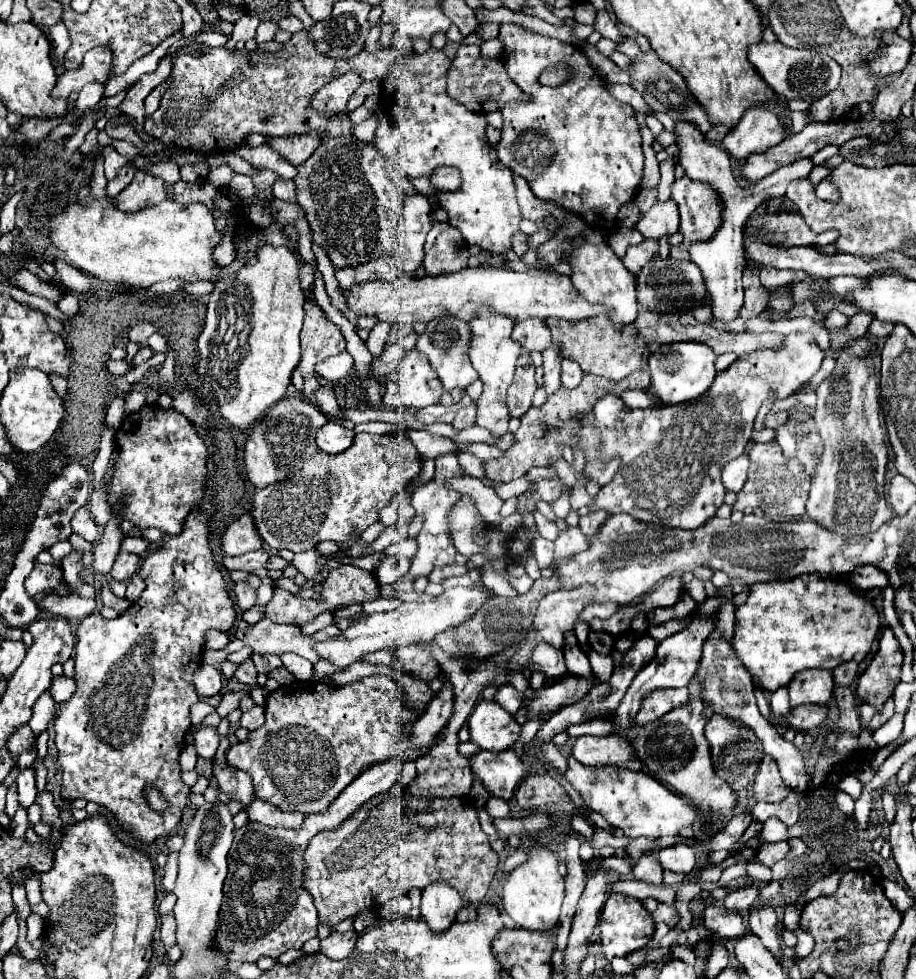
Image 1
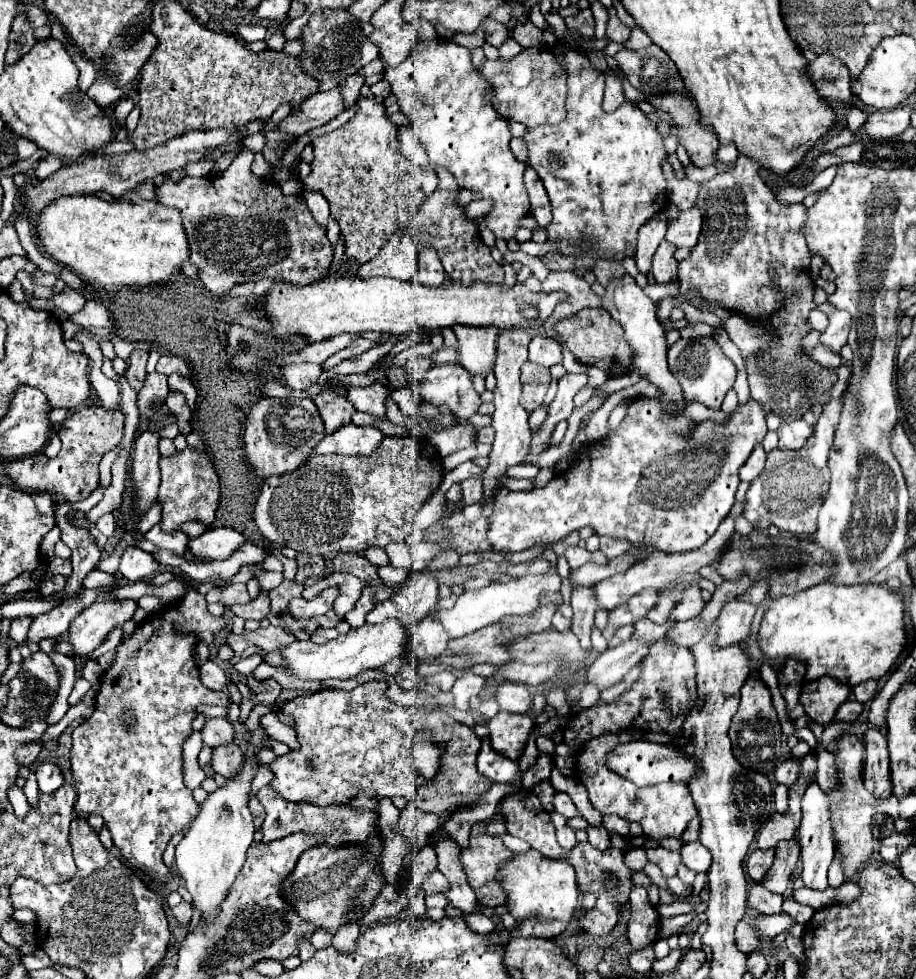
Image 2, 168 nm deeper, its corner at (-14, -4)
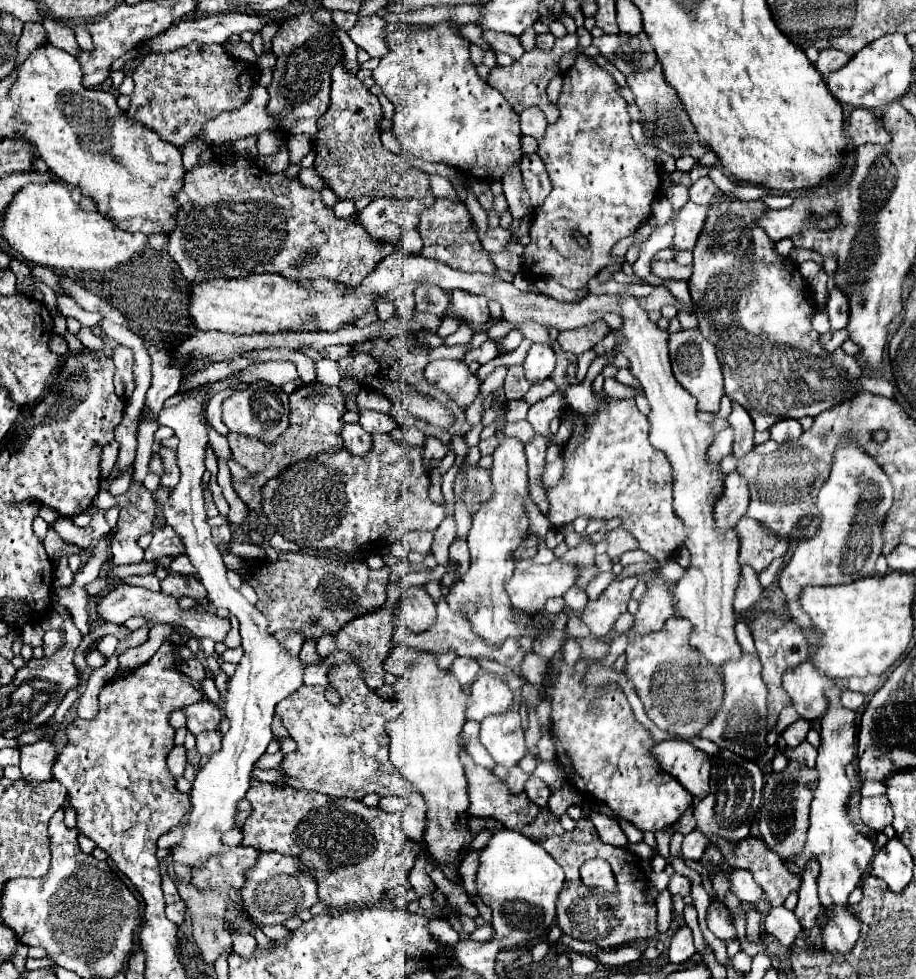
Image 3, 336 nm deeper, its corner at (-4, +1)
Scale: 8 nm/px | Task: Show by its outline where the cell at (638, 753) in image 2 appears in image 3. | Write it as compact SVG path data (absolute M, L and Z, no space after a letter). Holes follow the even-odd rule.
M664 740L658 744L658 762L664 772L674 776L694 798L710 792L712 758L692 742Z

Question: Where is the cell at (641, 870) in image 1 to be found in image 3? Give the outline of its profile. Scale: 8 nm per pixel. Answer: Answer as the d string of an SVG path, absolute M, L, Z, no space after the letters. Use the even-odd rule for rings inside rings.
M674 874L670 880L670 894L680 894L680 896L688 896L690 894L690 880L686 876Z

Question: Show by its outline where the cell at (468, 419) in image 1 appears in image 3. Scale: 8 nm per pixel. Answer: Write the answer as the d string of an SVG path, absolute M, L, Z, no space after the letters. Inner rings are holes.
M426 438L424 442L424 466L428 472L432 472L440 460L446 456L448 452L448 446L442 444L440 440L434 440L434 438Z

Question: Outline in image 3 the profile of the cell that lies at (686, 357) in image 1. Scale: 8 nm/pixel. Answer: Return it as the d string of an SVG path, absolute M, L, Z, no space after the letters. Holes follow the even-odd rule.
M680 330L676 334L670 334L670 360L676 380L698 400L698 410L718 412L720 400L724 396L724 384L716 348L706 338L702 338L698 330Z

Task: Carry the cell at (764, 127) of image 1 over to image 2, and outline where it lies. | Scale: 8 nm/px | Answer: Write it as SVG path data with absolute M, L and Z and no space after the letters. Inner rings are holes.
M738 155L736 165L730 171L720 173L714 179L700 185L696 207L702 211L704 217L702 233L690 257L680 261L678 279L680 283L688 283L690 291L698 291L702 293L702 297L714 299L722 303L726 309L752 317L754 321L770 327L774 343L764 353L760 353L754 363L746 361L746 367L748 367L750 397L766 407L768 429L776 431L782 421L800 419L812 405L816 405L822 393L830 389L830 385L834 383L834 375L830 369L820 367L818 363L814 363L812 359L800 353L800 339L810 331L808 313L816 307L816 303L812 301L814 287L808 279L812 253L808 249L804 235L806 207L804 203L794 203L794 205L780 203L776 195L760 179L758 175L760 167L762 165L756 159Z

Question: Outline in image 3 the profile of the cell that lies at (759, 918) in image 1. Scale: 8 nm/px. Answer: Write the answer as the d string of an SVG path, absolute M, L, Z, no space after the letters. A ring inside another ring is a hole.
M730 866L728 880L730 880L730 890L738 896L742 904L758 904L764 898L764 890L754 882L748 870L738 870L738 868L734 870Z

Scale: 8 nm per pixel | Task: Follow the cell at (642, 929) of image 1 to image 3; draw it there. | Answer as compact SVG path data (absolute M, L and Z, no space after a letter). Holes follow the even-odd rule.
M590 859L584 862L582 870L582 882L590 888L600 888L604 892L614 892L614 874L610 865L602 859Z

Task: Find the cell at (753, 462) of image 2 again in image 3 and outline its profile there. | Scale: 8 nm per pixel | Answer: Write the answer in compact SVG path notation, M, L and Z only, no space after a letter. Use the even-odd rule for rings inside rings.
M732 404L732 414L728 416L728 422L734 430L734 456L742 458L754 448L754 424L750 414L740 406Z

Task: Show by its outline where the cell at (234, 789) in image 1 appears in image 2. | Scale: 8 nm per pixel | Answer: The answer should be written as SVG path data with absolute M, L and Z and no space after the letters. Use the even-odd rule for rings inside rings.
M236 743L216 747L212 753L212 769L226 779L240 773L242 763L244 763L244 753Z

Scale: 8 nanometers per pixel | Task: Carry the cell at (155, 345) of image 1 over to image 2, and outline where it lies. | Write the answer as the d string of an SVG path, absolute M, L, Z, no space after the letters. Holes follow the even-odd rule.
M174 373L168 377L168 384L171 389L181 391L186 395L188 405L190 405L191 411L194 412L198 394L192 381L182 377L179 373Z

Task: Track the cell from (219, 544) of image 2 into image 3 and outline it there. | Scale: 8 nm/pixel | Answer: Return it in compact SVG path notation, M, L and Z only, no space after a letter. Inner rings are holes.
M164 526L160 528L158 532L154 532L154 538L152 538L152 544L146 548L146 554L144 554L144 562L150 562L150 560L158 560L162 556L178 556L182 554L184 548L178 540L178 534L172 532L170 526Z

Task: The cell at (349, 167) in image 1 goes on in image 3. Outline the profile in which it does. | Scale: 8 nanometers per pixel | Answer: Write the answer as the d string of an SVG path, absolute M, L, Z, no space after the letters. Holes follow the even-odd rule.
M338 60L332 68L332 104L318 120L320 132L314 138L316 162L314 168L328 188L336 192L340 200L358 200L364 194L378 196L408 196L408 210L420 214L434 204L434 194L430 190L430 174L414 168L406 158L386 150L380 142L378 120L382 118L380 102L368 92L368 88L358 80L356 74L348 72L344 60Z

